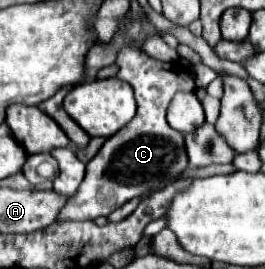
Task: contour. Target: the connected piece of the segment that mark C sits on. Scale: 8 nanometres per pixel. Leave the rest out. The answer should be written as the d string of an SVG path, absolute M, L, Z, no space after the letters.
M121 49L115 65L119 67L117 77L127 81L135 91L137 115L121 131L111 135L99 153L87 163L87 173L81 187L77 189L75 197L71 197L61 209L57 221L85 221L109 215L129 199L145 195L145 191L149 191L153 185L181 177L189 167L185 137L183 133L169 127L165 113L175 93L195 91L195 79L191 71L187 71L187 67L181 63L157 61L141 49Z

